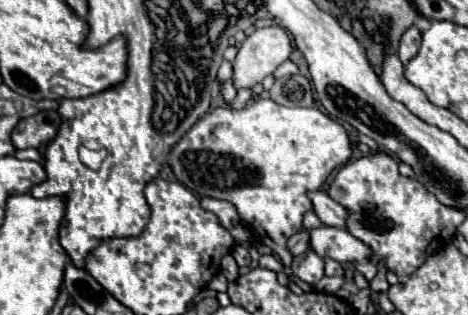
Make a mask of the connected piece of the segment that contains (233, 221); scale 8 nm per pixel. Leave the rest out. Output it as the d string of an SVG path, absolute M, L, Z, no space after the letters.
M202 198L200 200L202 208L208 210L208 212L214 212L220 220L220 224L226 228L226 230L232 230L236 224L240 224L240 218L236 214L236 208L230 204L230 202L224 202L224 200L214 200L214 198Z

